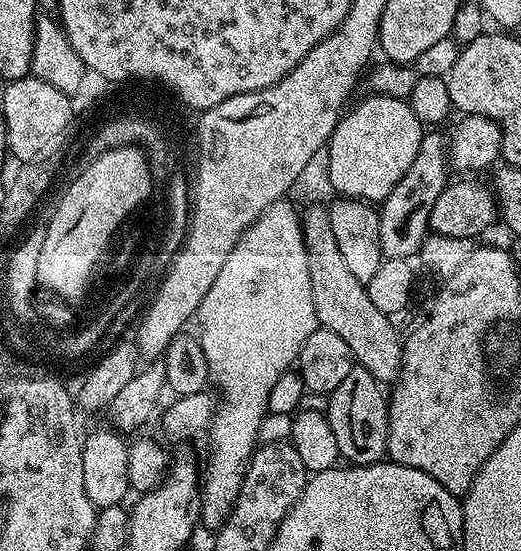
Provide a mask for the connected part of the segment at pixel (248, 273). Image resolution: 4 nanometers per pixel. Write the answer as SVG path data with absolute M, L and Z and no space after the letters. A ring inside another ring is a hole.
M284 199L273 203L239 236L239 242L235 244L233 251L229 251L229 259L225 259L221 271L218 272L217 279L213 282L213 287L210 287L209 291L206 292L204 301L200 304L197 312L197 322L199 321L197 336L201 347L205 351L207 371L213 385L221 389L221 395L219 394L220 401L215 406L215 415L211 418L209 426L209 434L211 433L211 462L208 463L207 469L205 465L205 484L201 489L201 525L202 528L211 529L210 531L218 531L227 522L229 515L232 513L237 495L240 494L241 483L244 481L244 473L259 441L259 429L262 419L268 412L268 397L273 389L273 384L277 383L277 379L296 364L301 347L309 339L309 335L313 335L313 331L320 328L317 311L313 307L313 287L309 283L309 259L303 242L301 213L298 208L295 210L289 202L290 200Z

